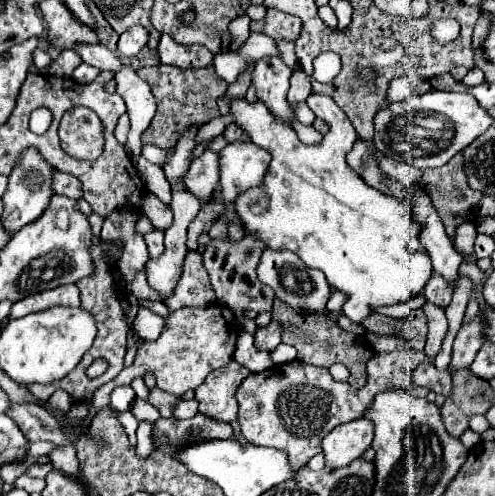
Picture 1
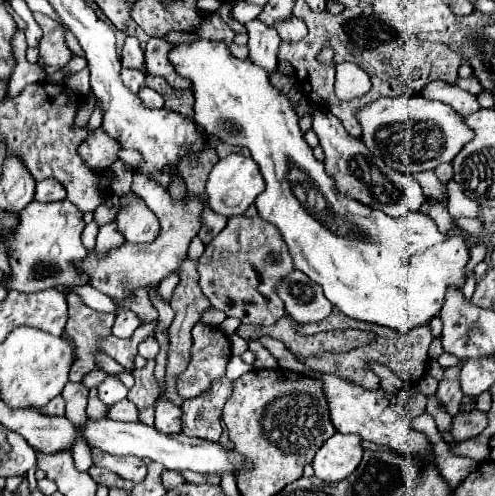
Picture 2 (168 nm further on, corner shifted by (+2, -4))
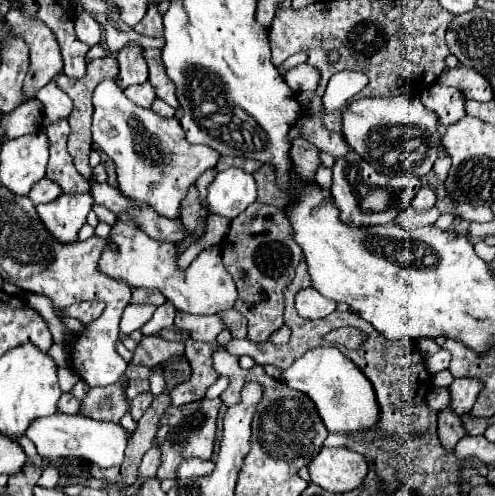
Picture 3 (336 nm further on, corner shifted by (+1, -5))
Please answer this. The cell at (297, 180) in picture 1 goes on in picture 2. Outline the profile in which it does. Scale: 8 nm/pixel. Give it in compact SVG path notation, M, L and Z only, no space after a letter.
M207 38L175 44L169 52L169 62L177 74L181 74L181 78L191 82L191 90L195 94L195 124L199 124L205 134L217 142L249 149L265 178L265 190L255 202L259 214L281 232L289 252L293 254L295 268L317 282L323 288L325 298L343 314L353 320L387 326L399 334L405 334L417 326L429 324L431 318L441 312L449 286L461 288L465 284L469 248L463 236L457 232L451 232L451 236L439 232L437 224L421 212L409 212L403 218L391 218L381 210L361 206L361 202L353 202L337 194L333 178L325 174L323 162L315 160L299 130L299 116L295 114L291 100L271 84L271 74L265 68L257 66L251 58L235 58L225 42Z

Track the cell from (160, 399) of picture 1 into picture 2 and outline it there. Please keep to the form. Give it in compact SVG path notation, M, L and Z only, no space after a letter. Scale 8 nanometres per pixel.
M147 360L145 368L133 370L135 386L129 390L129 400L139 410L139 422L153 426L155 418L155 402L159 398L159 382L154 376L155 360Z

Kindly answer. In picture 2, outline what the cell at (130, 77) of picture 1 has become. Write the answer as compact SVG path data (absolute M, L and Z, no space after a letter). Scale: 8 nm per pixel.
M151 88L141 90L139 98L141 98L141 100L145 102L145 106L149 106L149 108L163 108L163 104L165 104L163 96L161 96L161 94L157 94L157 92L155 92L155 90L151 90Z

